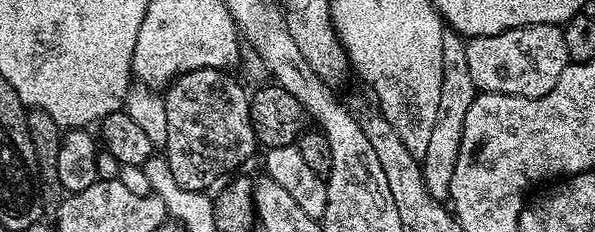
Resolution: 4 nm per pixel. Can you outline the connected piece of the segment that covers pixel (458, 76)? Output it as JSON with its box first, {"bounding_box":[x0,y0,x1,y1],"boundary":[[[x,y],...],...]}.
{"bounding_box":[420,31,477,202],"boundary":[[[445,31],[442,38],[442,94],[438,94],[438,114],[434,114],[434,131],[430,133],[430,146],[426,146],[426,154],[420,166],[426,190],[430,190],[435,200],[444,202],[449,199],[450,178],[454,174],[458,146],[462,142],[462,126],[477,95],[474,78],[470,78],[470,66],[466,63],[465,37],[459,32]]]}

